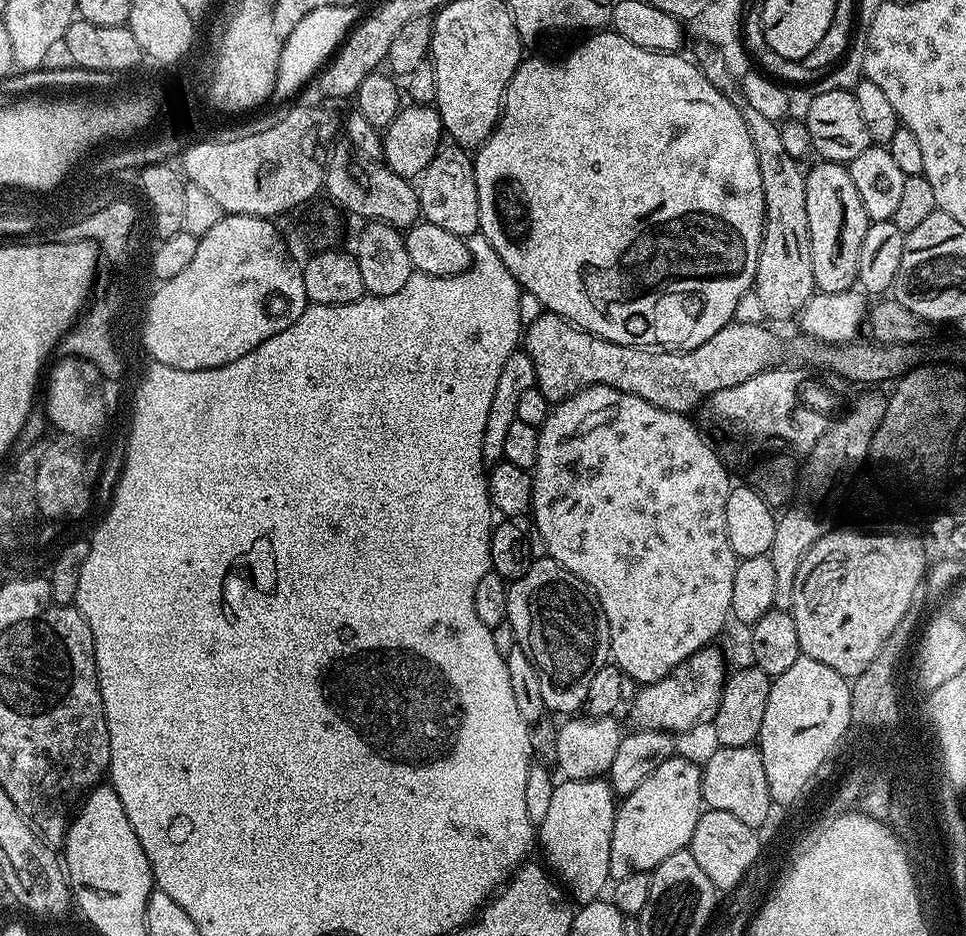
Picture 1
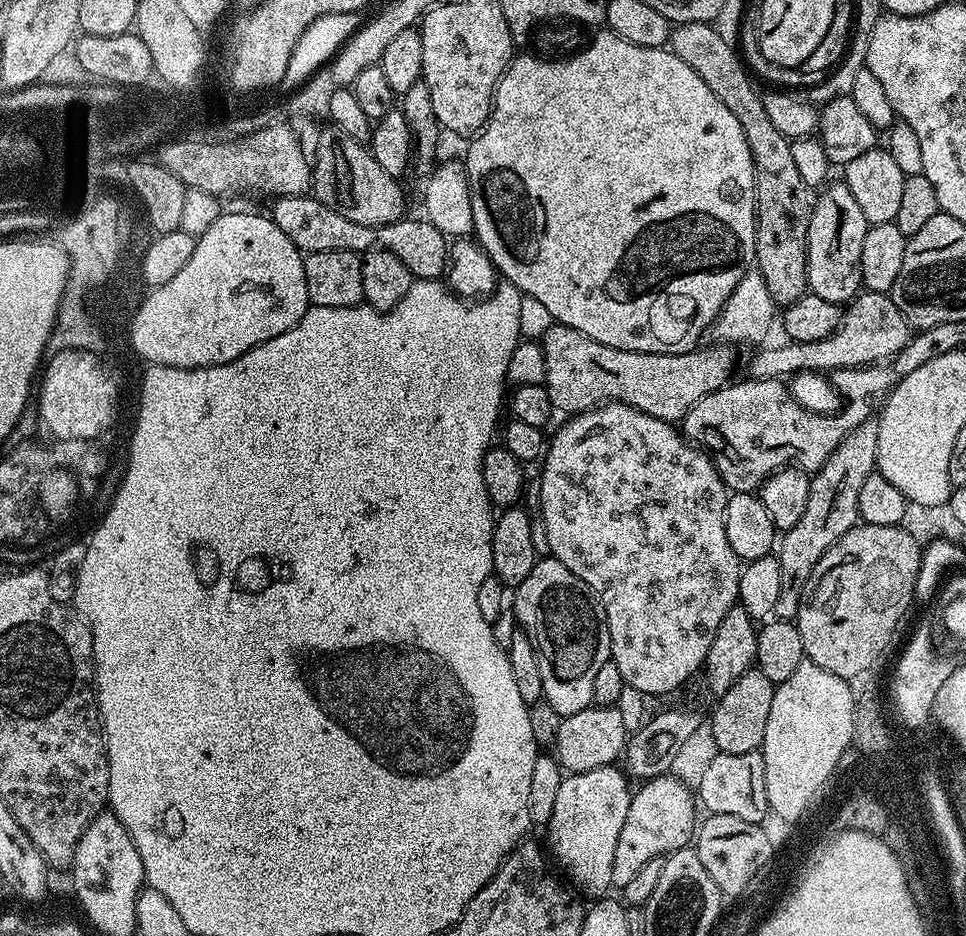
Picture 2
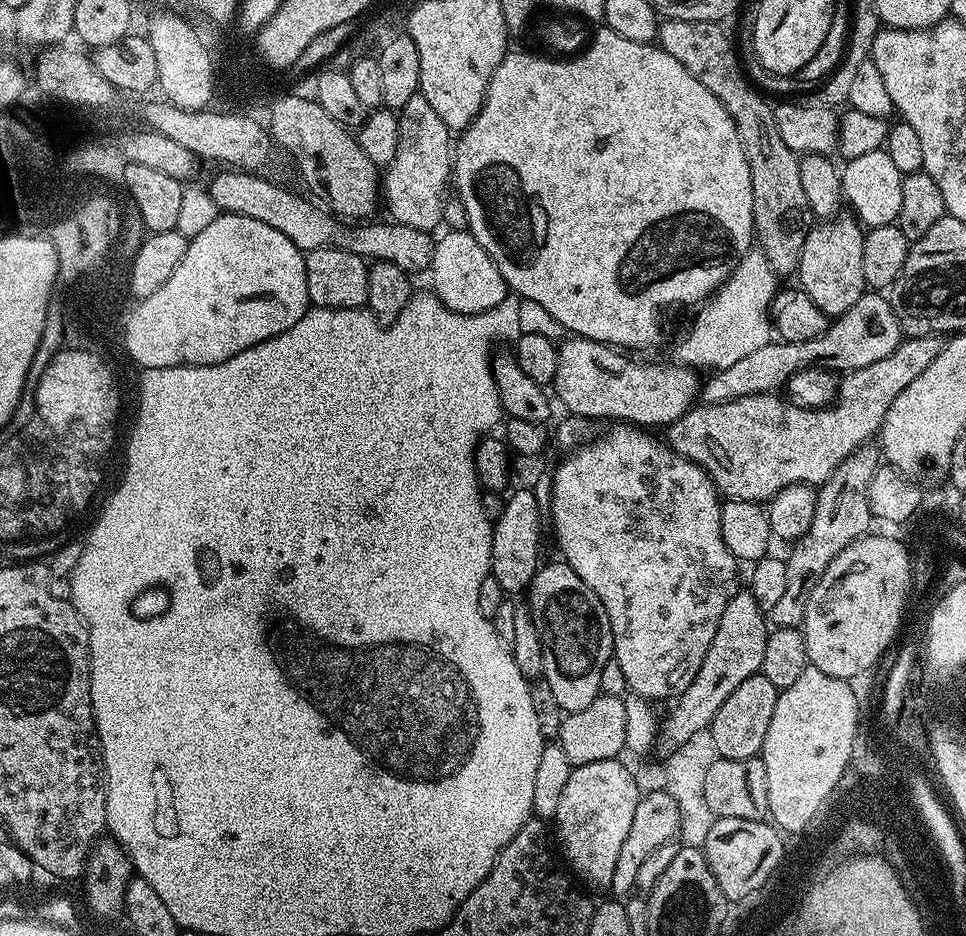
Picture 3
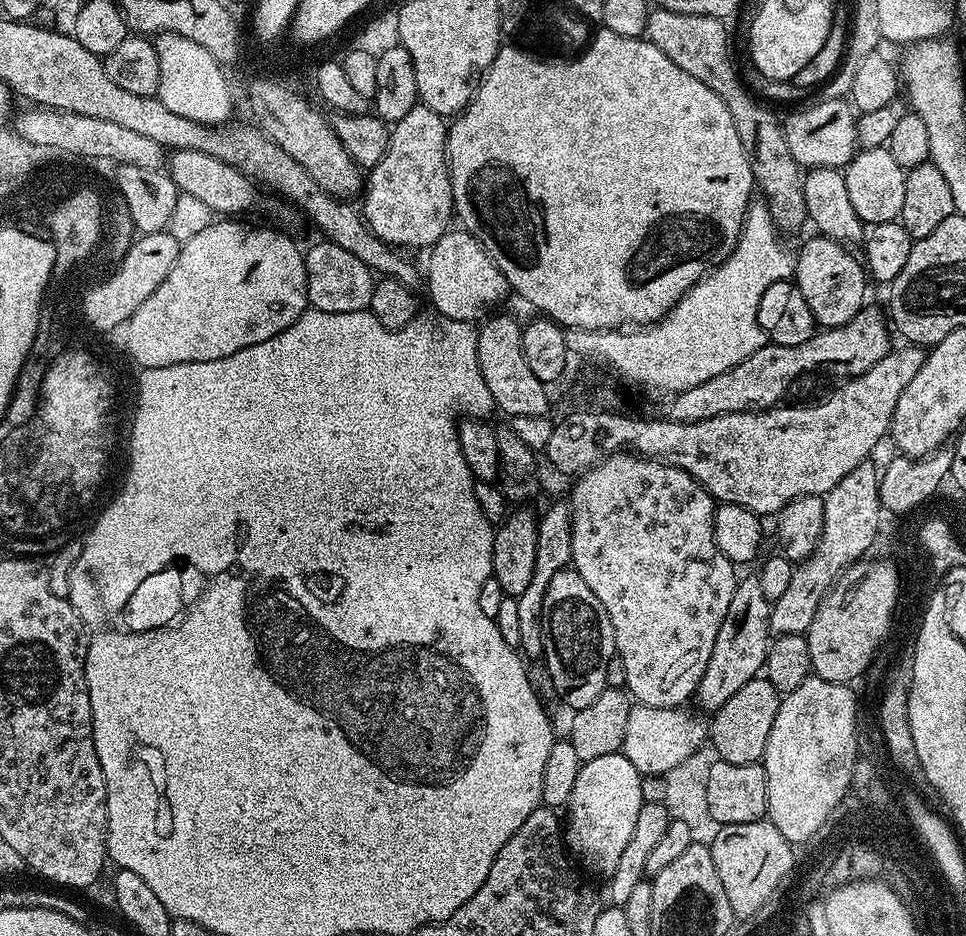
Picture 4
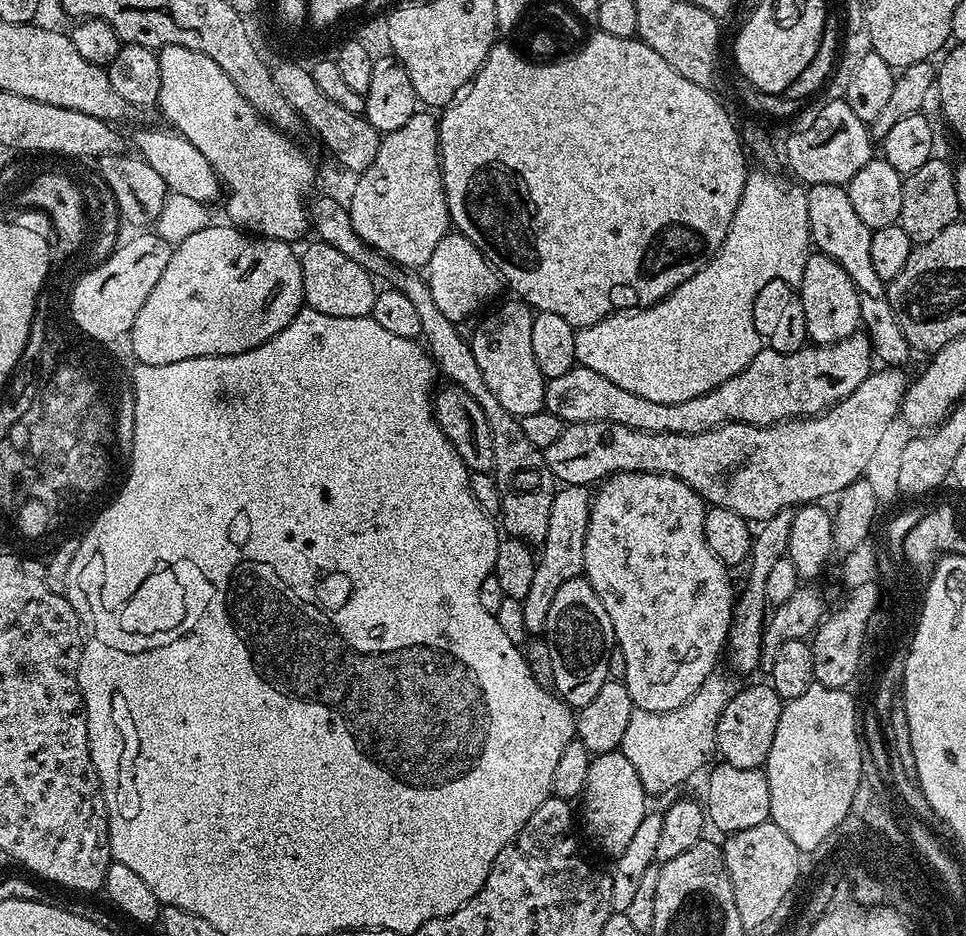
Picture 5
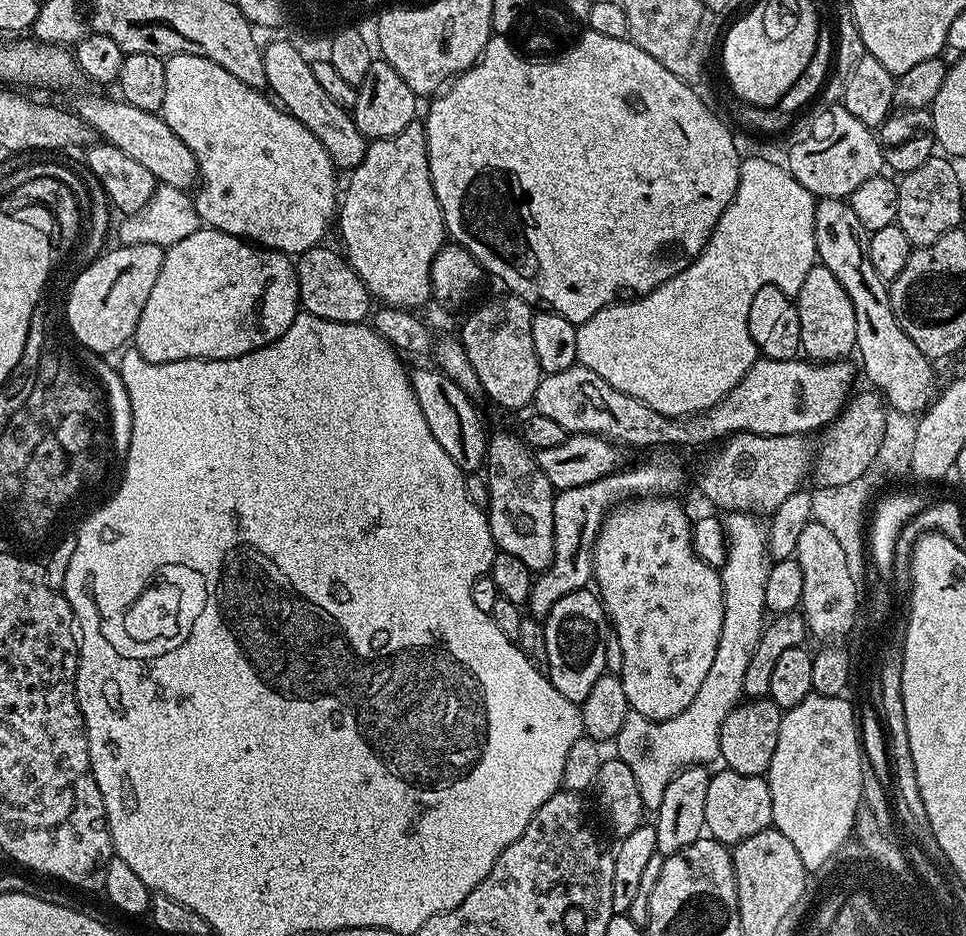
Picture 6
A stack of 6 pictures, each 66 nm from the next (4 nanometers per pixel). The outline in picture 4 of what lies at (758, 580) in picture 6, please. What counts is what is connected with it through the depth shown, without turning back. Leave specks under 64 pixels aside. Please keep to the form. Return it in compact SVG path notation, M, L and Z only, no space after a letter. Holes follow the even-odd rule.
M633 703L630 718L626 718L626 738L622 753L644 778L663 777L680 763L686 762L695 751L706 744L710 728L703 715L687 712L687 707L655 708Z

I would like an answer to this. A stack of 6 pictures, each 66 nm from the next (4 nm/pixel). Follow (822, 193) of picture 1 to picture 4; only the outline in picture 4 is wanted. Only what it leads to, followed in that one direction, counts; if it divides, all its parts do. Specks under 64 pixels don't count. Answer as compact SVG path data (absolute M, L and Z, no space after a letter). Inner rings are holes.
M819 234L813 235L813 240L808 240L800 248L800 256L794 260L794 288L806 298L806 306L810 306L810 314L816 319L817 325L821 329L837 328L846 326L854 314L858 314L861 308L865 307L864 300L864 280L866 281L866 272L862 267L861 261L851 256L851 251L845 250L841 245L827 240L825 236Z

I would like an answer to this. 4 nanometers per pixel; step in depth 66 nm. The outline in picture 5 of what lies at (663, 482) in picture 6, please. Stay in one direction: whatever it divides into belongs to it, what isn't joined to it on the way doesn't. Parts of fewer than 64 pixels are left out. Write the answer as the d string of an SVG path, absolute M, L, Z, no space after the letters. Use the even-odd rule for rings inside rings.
M582 485L561 487L552 497L550 522L546 526L546 538L538 552L534 582L522 601L523 621L528 634L543 633L546 614L550 614L550 602L554 602L554 594L558 594L562 582L570 582L583 573L584 542L591 509L592 496L589 489Z

